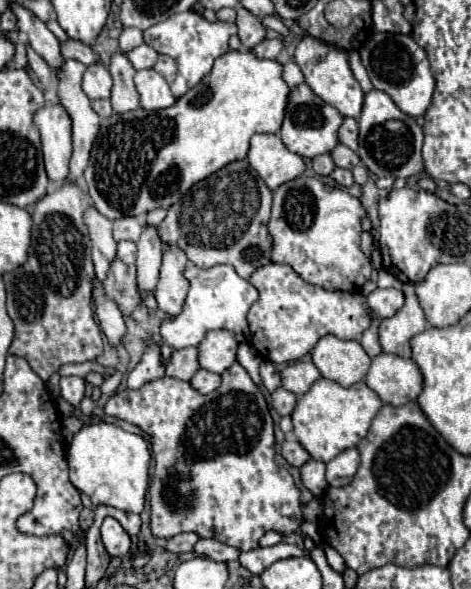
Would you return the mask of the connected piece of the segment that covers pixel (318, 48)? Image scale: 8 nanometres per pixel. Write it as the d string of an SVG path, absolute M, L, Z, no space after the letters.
M303 38L297 48L295 48L295 62L301 68L305 82L309 84L309 88L329 106L337 108L341 116L353 116L359 118L361 114L361 106L363 106L363 90L359 86L359 82L353 78L351 68L349 68L349 60L347 60L347 52L339 50L331 44L319 42L315 38Z

